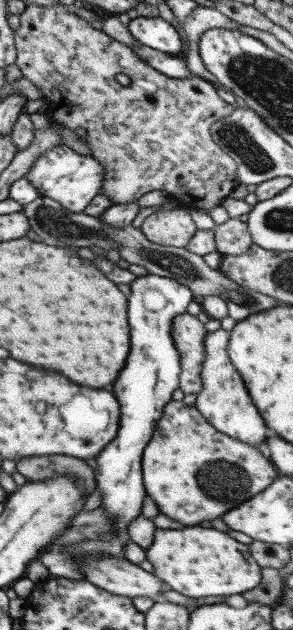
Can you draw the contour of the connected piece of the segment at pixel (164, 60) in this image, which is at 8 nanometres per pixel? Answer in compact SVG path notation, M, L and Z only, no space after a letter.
M137 43L137 47L131 50L141 59L144 60L151 68L157 70L161 74L169 78L189 78L190 72L185 65L185 53L170 55L167 53L153 50L141 43Z

